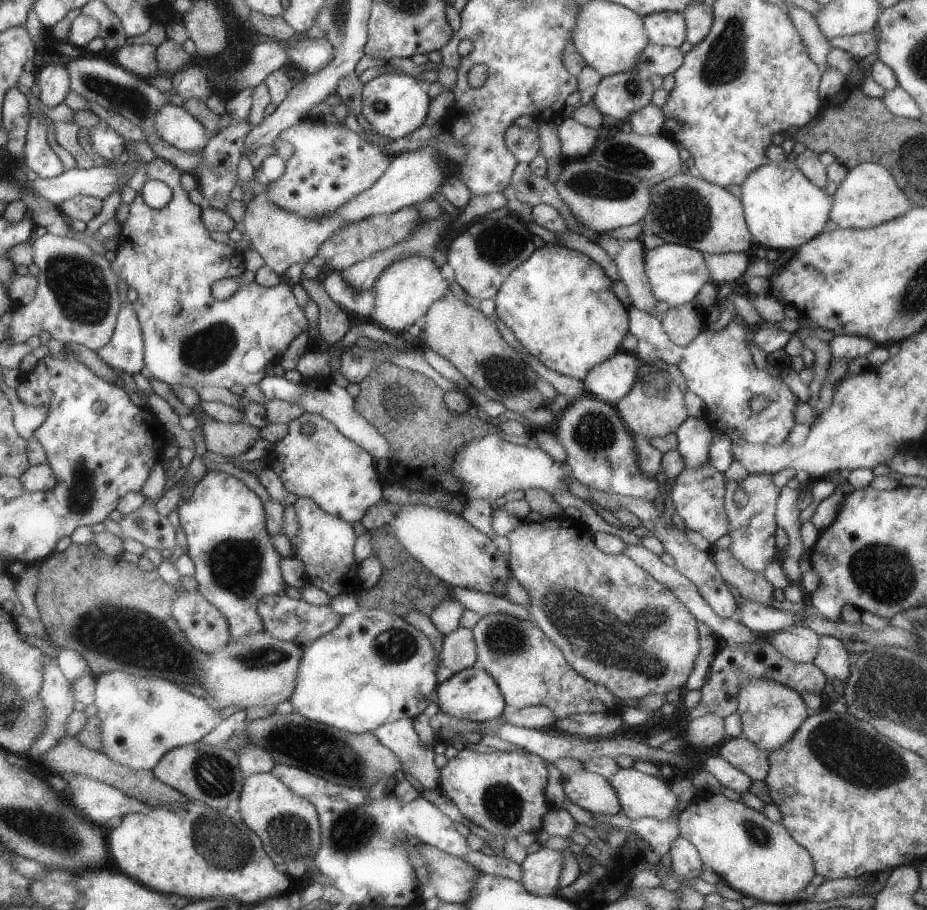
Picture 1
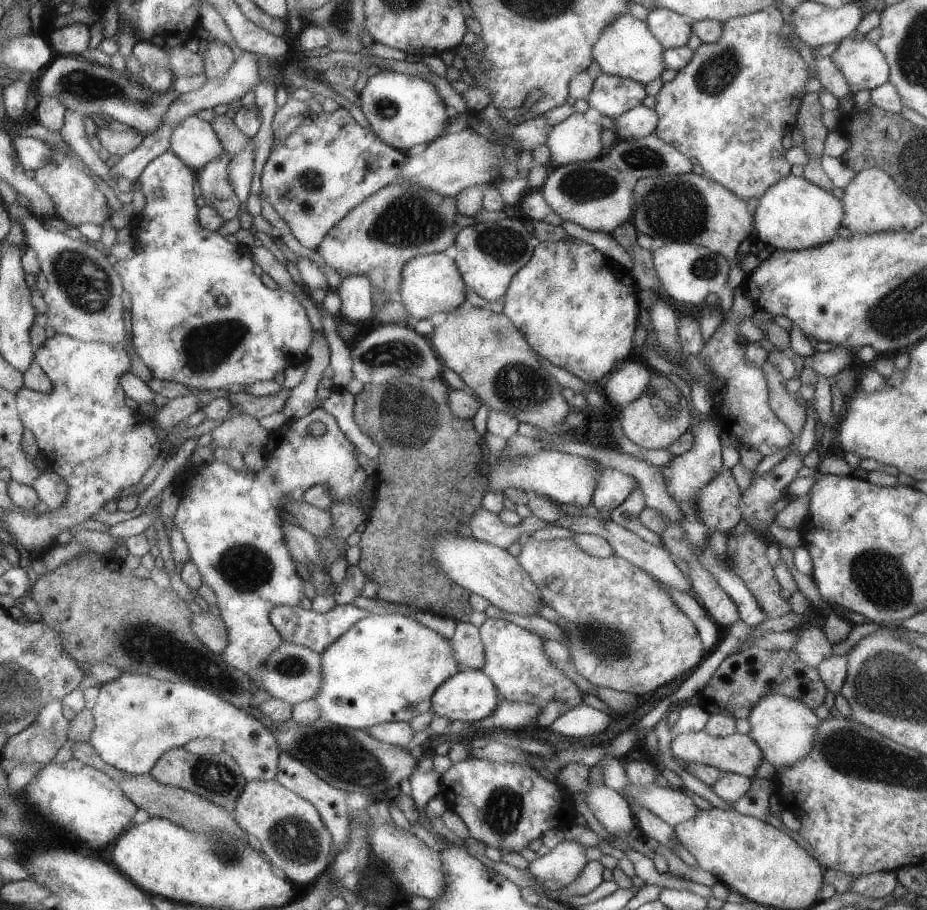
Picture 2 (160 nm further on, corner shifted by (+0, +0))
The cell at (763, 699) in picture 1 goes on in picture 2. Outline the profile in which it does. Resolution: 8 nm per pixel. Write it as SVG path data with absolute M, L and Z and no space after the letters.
M767 694L761 696L749 710L747 722L750 726L747 735L761 750L763 759L779 771L779 768L793 766L809 754L820 720L811 708L807 708L799 700L783 697L781 694Z

